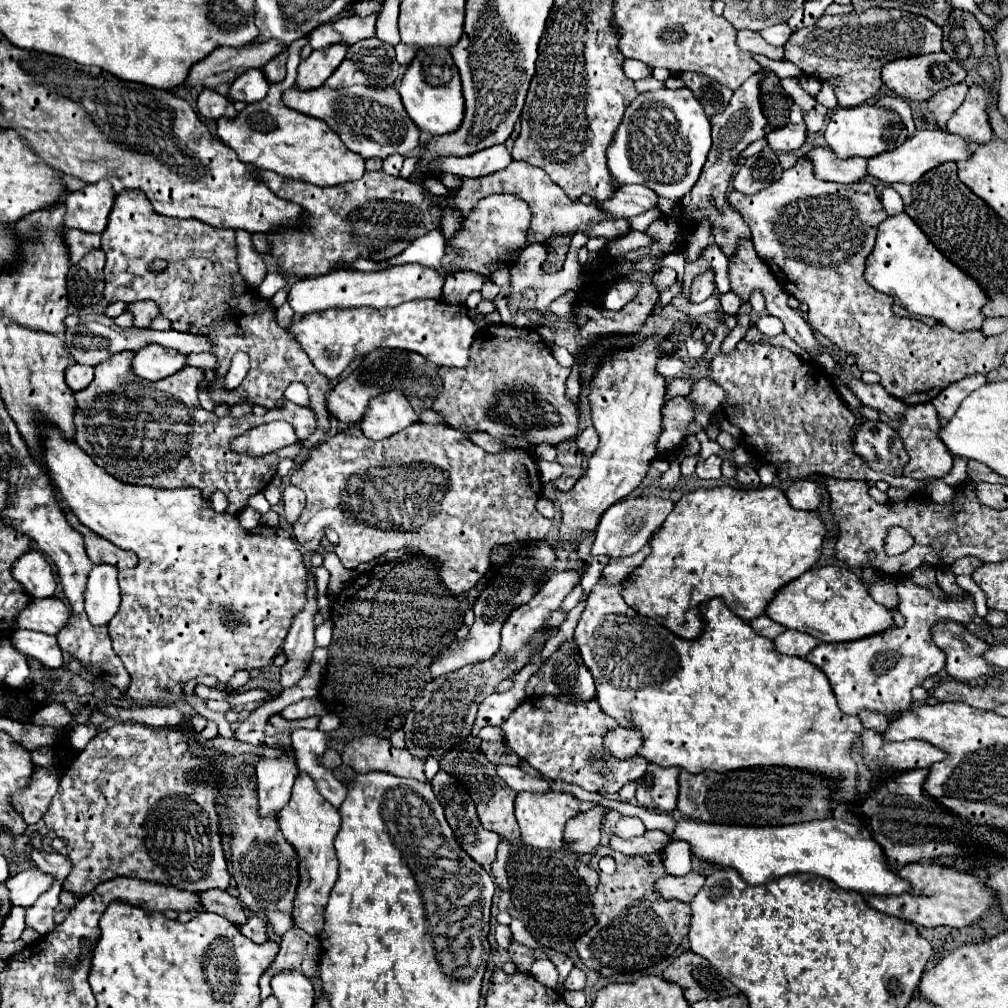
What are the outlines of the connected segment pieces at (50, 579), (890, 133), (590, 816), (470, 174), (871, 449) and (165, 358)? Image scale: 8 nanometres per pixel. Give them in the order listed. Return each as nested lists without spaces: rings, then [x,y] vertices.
[[[28,550],[12,564],[12,576],[22,584],[30,598],[50,598],[56,590],[56,580],[50,564],[38,550]]]
[[[862,104],[856,108],[834,108],[830,114],[830,120],[826,124],[826,142],[830,146],[830,150],[842,158],[848,160],[852,156],[862,156],[862,158],[872,158],[876,154],[894,150],[896,146],[904,144],[904,140],[908,138],[906,128],[902,126],[902,118],[900,114],[886,110],[882,106],[870,106],[870,104]]]
[[[594,806],[588,812],[580,812],[576,818],[568,820],[564,829],[564,839],[568,850],[578,858],[582,854],[592,854],[600,844],[600,826],[606,816],[604,806]]]
[[[504,144],[490,146],[488,150],[480,150],[476,154],[470,154],[468,158],[444,158],[434,160],[430,164],[430,170],[434,174],[454,174],[458,178],[482,178],[488,174],[494,174],[498,170],[504,170],[512,162],[510,152]]]
[[[864,422],[852,438],[852,450],[864,462],[878,472],[892,476],[902,476],[908,464],[908,454],[904,450],[900,434],[886,422]]]
[[[156,344],[144,346],[144,350],[138,350],[132,358],[132,372],[150,382],[172,376],[184,366],[186,366],[186,356]]]

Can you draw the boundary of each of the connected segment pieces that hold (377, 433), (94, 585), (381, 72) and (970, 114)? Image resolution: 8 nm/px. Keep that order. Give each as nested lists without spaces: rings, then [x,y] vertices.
[[[390,390],[370,400],[360,420],[360,430],[366,438],[384,440],[414,422],[418,422],[418,416],[406,396],[398,390]]]
[[[98,564],[88,576],[88,586],[84,590],[84,606],[92,626],[106,626],[120,606],[118,570],[108,564]]]
[[[368,38],[364,42],[356,42],[356,46],[348,48],[348,56],[336,68],[336,72],[326,80],[330,88],[342,88],[350,84],[366,84],[366,86],[390,86],[398,76],[398,62],[394,56],[392,44],[380,44],[380,40]]]
[[[972,86],[958,106],[954,116],[946,122],[944,130],[964,138],[968,144],[986,144],[992,140],[992,130],[988,126],[988,90],[984,86]]]

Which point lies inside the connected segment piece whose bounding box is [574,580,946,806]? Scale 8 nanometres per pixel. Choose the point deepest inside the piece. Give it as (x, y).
(728, 701)

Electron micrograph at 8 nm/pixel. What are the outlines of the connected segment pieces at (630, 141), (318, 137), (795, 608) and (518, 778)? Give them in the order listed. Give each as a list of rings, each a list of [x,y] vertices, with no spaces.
[[[680,88],[680,90],[654,90],[638,94],[632,104],[626,108],[622,122],[618,124],[614,138],[608,146],[608,170],[610,178],[616,190],[628,184],[642,184],[650,188],[660,198],[682,198],[698,180],[700,170],[706,162],[706,156],[710,152],[712,140],[710,140],[710,120],[704,114],[702,104],[694,98],[692,90]]]
[[[286,80],[272,84],[268,96],[262,102],[248,104],[232,122],[218,122],[218,138],[230,146],[244,164],[252,164],[260,170],[272,170],[286,178],[310,182],[314,186],[338,186],[352,180],[360,180],[364,174],[364,158],[352,154],[336,134],[332,134],[326,122],[296,114],[282,104],[282,92],[288,90]]]
[[[838,566],[808,570],[804,576],[792,580],[788,586],[776,592],[774,600],[766,608],[766,614],[788,630],[806,632],[828,644],[860,640],[886,632],[894,626],[892,614],[882,604],[872,600],[864,582],[854,572]]]
[[[498,766],[496,774],[516,792],[548,792],[550,784],[544,778],[534,778],[518,766]]]

